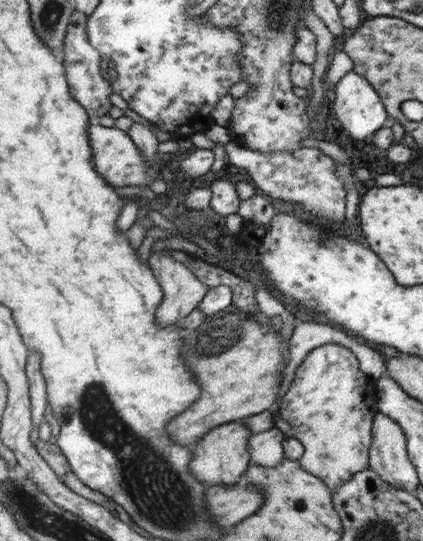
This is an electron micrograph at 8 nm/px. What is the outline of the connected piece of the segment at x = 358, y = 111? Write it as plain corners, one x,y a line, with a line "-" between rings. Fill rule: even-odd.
353,70
345,72
334,84
332,111
351,138
363,140
387,120
383,104
373,88

